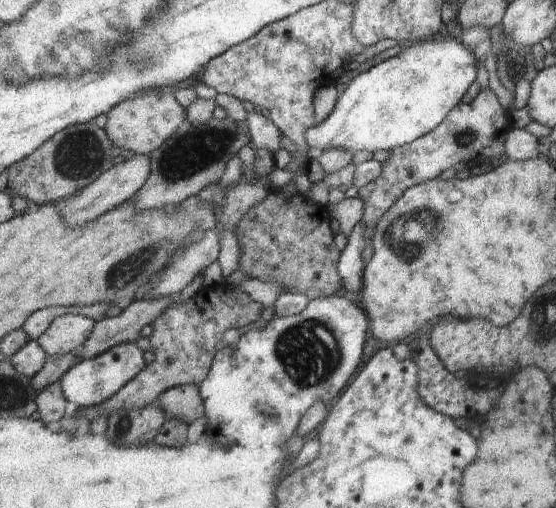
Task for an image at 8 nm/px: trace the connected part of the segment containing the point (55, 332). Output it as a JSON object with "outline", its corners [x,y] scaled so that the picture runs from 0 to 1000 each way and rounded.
{"outline":[[[112,620],[99,628],[85,656],[72,663],[70,675],[86,699],[121,699],[156,677],[173,652],[176,632],[151,620]]]}

